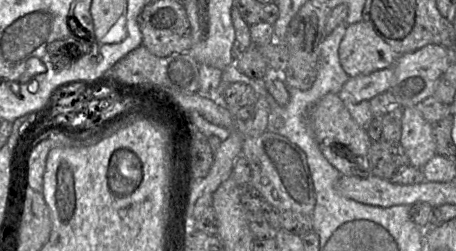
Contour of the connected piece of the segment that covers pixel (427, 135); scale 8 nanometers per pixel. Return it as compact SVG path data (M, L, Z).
M417 106L403 107L400 144L416 168L422 169L437 153L432 128Z

